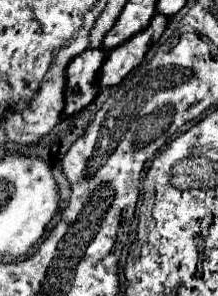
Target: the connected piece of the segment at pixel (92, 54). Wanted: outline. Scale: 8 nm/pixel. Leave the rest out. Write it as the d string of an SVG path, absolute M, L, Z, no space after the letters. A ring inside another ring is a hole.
M100 48L84 50L78 54L66 70L66 88L64 88L64 110L62 118L68 118L84 110L98 94L96 74L106 60L106 52Z

